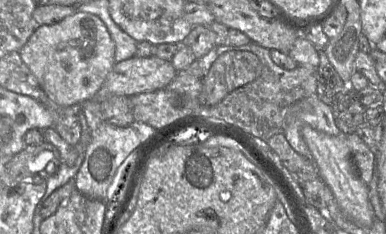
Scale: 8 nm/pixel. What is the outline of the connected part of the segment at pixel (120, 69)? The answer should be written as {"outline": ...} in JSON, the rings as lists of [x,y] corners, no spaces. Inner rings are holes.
{"outline":[[[134,56],[116,63],[103,86],[111,95],[133,96],[166,88],[177,73],[171,61]]]}

